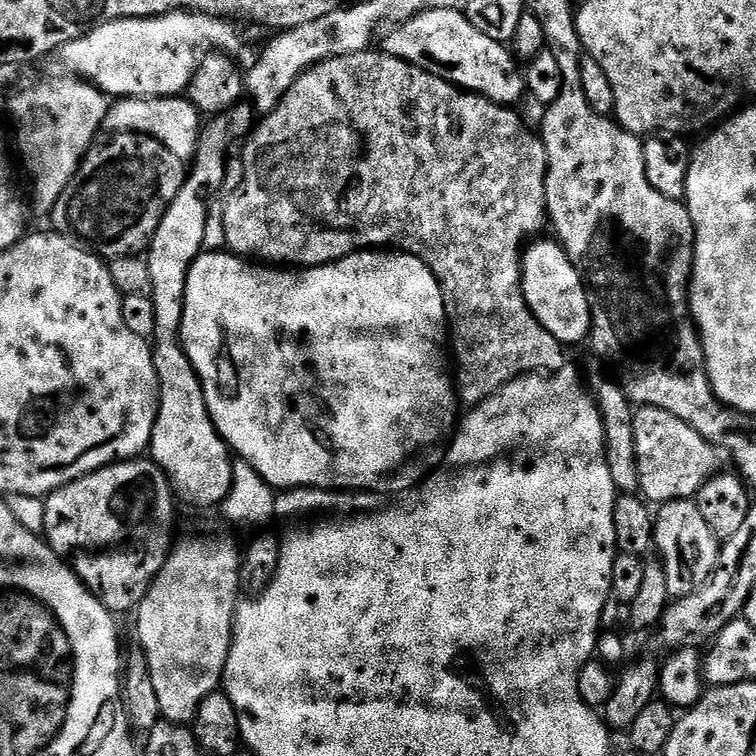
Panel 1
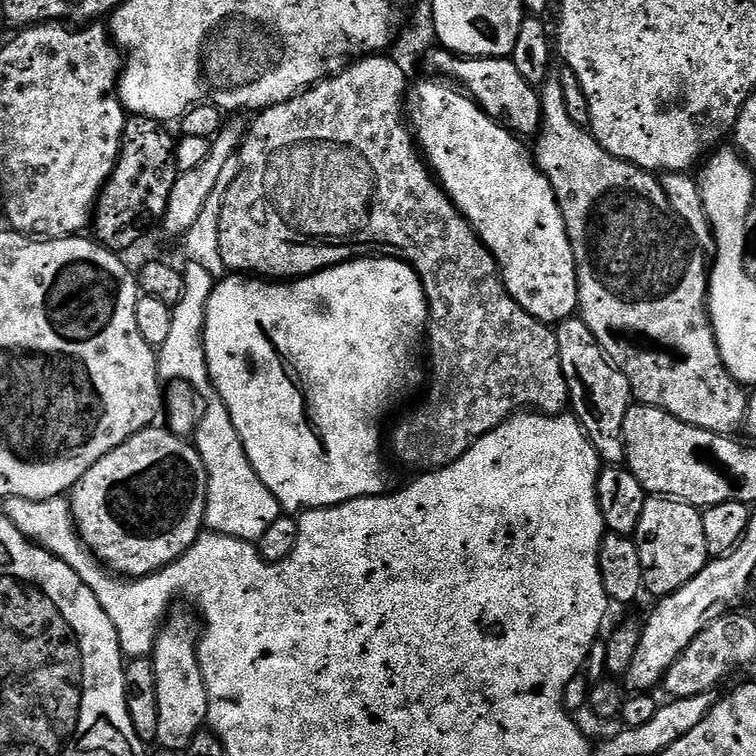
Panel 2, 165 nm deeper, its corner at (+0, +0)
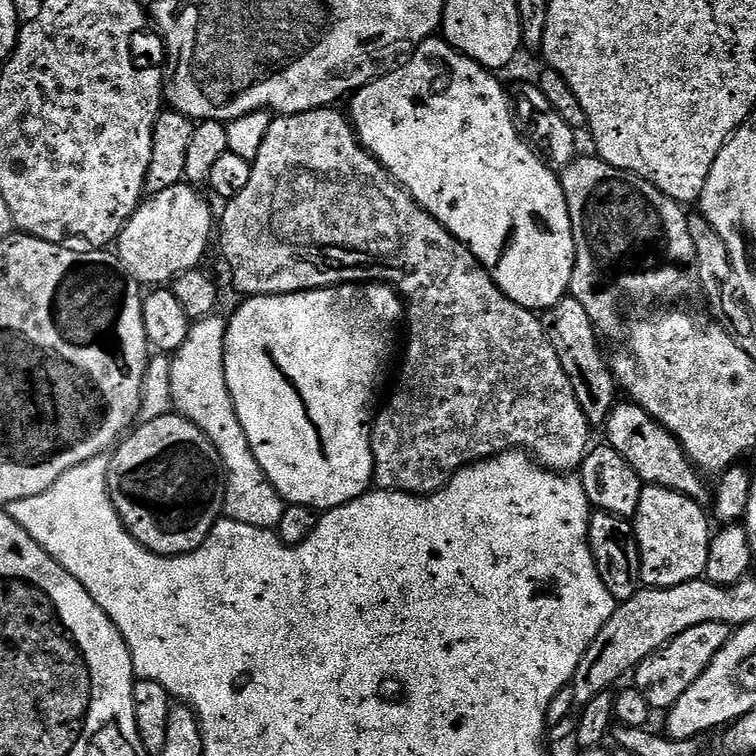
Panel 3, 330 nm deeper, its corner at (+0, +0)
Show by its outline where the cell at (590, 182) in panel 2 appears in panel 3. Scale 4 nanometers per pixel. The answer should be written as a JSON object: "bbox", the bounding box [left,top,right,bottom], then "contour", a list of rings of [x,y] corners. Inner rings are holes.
{"bbox":[559,154,700,333],"contour":[[[595,154],[577,155],[570,166],[559,173],[560,185],[566,194],[570,222],[574,234],[576,261],[572,271],[570,294],[582,302],[592,324],[601,333],[612,332],[620,324],[620,299],[635,292],[648,292],[652,300],[680,300],[700,292],[696,273],[694,240],[688,229],[689,213],[681,205],[662,194],[648,180],[632,172],[610,166]]]}

